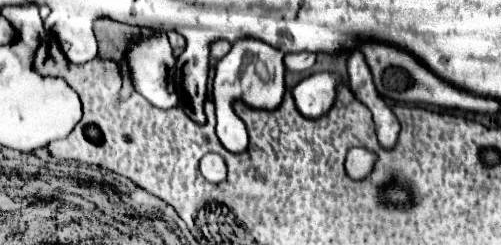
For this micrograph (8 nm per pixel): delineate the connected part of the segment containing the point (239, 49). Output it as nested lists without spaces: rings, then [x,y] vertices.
[[[246,37],[232,45],[232,49],[218,61],[216,65],[216,77],[214,77],[214,103],[216,103],[216,133],[220,143],[232,151],[240,153],[248,148],[249,136],[246,125],[234,113],[232,101],[246,101],[252,107],[258,109],[276,109],[282,103],[282,95],[286,91],[284,53],[274,49],[260,39]]]

